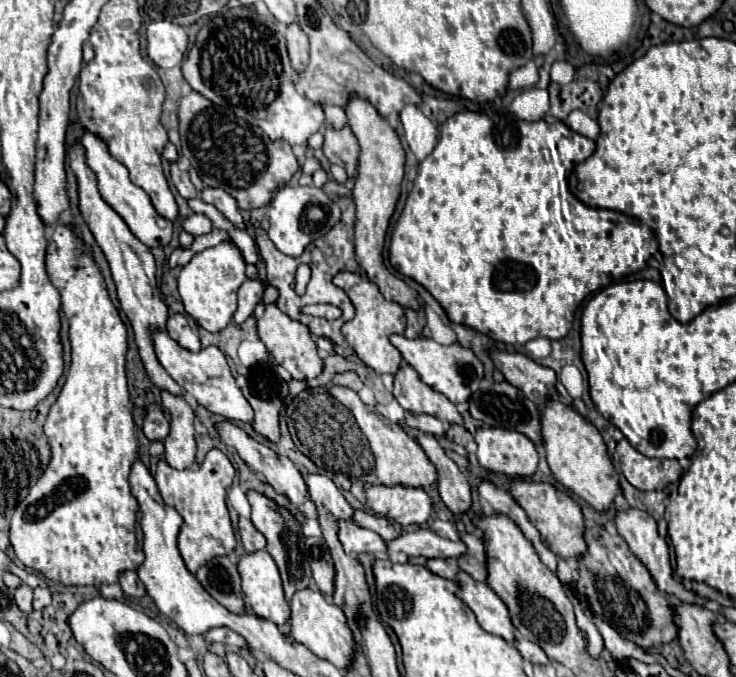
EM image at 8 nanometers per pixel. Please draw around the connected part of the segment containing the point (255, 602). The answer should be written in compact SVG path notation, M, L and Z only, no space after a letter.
M266 550L244 554L238 562L246 606L274 624L290 622L290 606L284 598L278 566Z

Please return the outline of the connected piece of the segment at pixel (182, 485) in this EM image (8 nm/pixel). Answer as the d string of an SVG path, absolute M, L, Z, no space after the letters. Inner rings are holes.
M212 448L196 470L174 470L162 458L156 466L154 480L158 484L158 490L164 502L176 508L178 514L184 518L180 536L178 536L178 548L186 568L192 574L202 564L210 562L212 558L228 556L236 548L236 538L234 538L234 530L232 530L228 508L226 508L226 490L230 488L234 474L236 474L234 466L218 448Z

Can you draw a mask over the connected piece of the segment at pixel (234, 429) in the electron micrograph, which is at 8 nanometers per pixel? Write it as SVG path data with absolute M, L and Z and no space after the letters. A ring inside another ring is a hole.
M230 420L216 422L216 430L218 430L220 440L222 440L226 446L232 446L232 448L238 452L238 456L240 456L254 472L264 474L266 482L272 484L276 492L286 494L294 504L298 504L298 508L304 512L306 518L318 518L318 514L316 514L316 510L314 510L314 502L312 502L312 500L304 500L304 492L302 492L302 490L304 490L304 480L302 480L302 476L300 476L296 464L294 464L290 458L280 456L280 454L276 454L270 446L266 446L266 444L262 444L262 442L250 438L246 430L242 430L240 426L232 424Z

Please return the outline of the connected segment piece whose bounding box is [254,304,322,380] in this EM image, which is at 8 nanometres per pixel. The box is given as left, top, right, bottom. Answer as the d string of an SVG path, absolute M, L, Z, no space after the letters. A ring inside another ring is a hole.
M258 304L254 310L254 316L258 320L258 334L266 344L268 352L272 352L274 360L280 366L284 366L294 380L312 380L322 372L322 358L318 356L316 344L310 338L310 332L306 326L282 314L276 304Z

